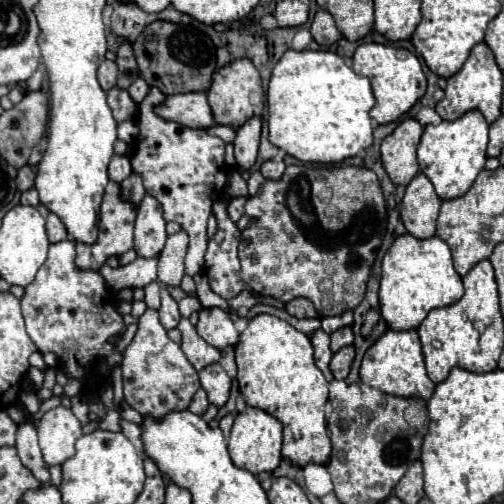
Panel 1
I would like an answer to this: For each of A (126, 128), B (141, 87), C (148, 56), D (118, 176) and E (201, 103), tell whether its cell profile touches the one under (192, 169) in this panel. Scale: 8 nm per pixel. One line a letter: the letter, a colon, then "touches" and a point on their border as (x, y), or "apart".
A: touches (138, 132)
B: touches (145, 95)
C: touches (159, 89)
D: touches (130, 164)
E: touches (172, 120)

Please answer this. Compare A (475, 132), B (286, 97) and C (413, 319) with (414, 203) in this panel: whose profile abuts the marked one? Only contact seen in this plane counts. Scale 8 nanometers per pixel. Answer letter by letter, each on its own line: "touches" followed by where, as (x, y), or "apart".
A: touches (432, 184)
B: apart
C: touches (419, 237)

